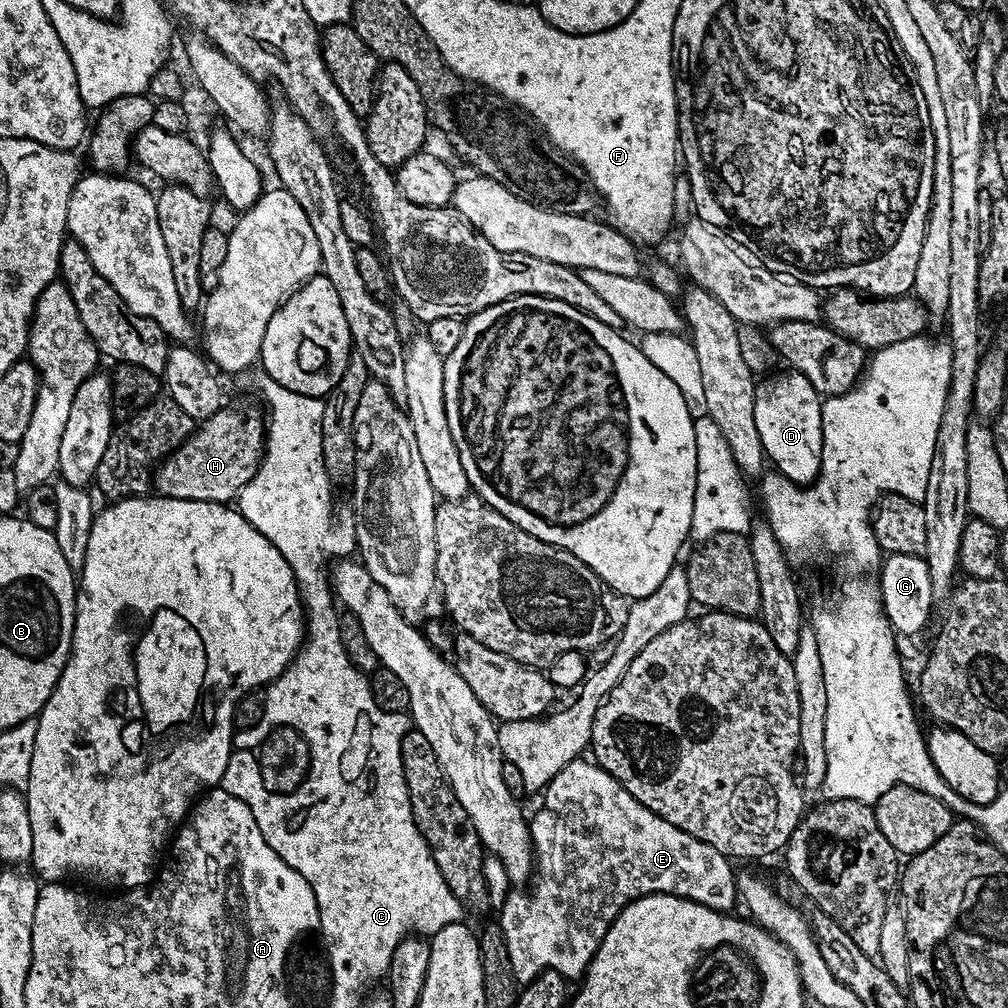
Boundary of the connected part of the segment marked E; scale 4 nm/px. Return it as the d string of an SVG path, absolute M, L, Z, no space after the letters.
M577 758L570 761L555 778L549 781L542 792L544 797L544 808L536 812L536 817L531 817L530 827L532 830L532 850L534 853L534 881L532 892L520 892L524 890L512 890L505 900L505 904L498 909L498 923L502 934L506 938L506 950L510 954L510 966L514 966L517 985L523 986L538 974L542 974L547 968L554 970L558 974L569 978L583 977L587 972L606 930L614 922L616 915L628 904L633 904L638 898L643 896L681 896L687 900L693 900L699 904L705 904L708 908L715 908L718 912L731 913L735 904L738 904L738 893L736 890L736 872L732 868L733 861L729 857L723 856L714 846L686 834L686 830L678 830L678 826L670 826L666 818L658 818L642 802L638 802L631 796L624 787L611 776L605 768L593 762L591 759Z

